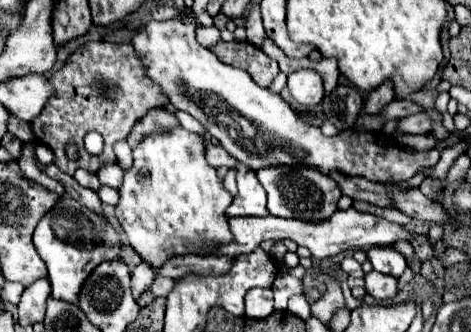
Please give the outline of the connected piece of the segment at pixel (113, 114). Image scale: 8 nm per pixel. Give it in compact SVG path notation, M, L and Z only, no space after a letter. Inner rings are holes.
M84 43L66 59L64 67L50 77L50 85L54 89L54 95L44 105L42 113L30 121L30 127L34 137L38 141L42 139L42 143L54 152L54 165L68 175L74 175L74 171L80 167L90 173L96 173L100 165L114 163L116 157L112 145L124 139L134 127L134 123L150 109L162 107L168 101L160 87L148 79L140 59L134 53L134 47L124 43ZM88 131L98 131L104 137L104 151L100 155L90 155L84 149L82 139ZM72 139L78 147L78 159L70 159L66 155L66 145Z

